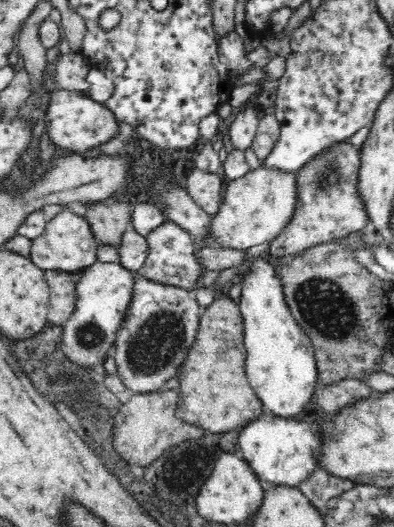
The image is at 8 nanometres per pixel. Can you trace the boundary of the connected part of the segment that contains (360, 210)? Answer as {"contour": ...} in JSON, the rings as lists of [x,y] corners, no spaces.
{"contour":[[[350,142],[333,144],[296,171],[297,208],[284,232],[271,242],[269,248],[272,257],[297,255],[308,248],[331,243],[370,228],[366,206],[357,188],[361,164],[359,152],[360,149]]]}

